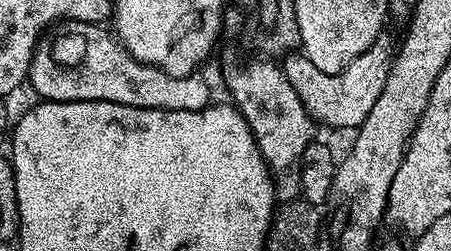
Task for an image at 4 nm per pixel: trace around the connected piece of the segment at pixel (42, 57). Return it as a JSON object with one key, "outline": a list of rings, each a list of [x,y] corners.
{"outline":[[[65,21],[55,24],[36,44],[27,82],[32,83],[41,100],[49,103],[73,103],[74,101],[110,101],[131,107],[157,107],[163,111],[201,111],[209,106],[208,83],[200,73],[174,77],[138,60],[125,49],[111,30],[95,23]]]}

